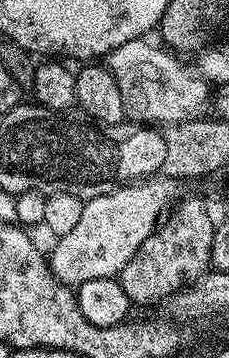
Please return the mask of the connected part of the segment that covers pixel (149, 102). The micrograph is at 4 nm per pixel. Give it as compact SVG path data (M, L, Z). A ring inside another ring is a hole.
M138 39L123 43L109 53L107 64L119 83L119 91L123 91L126 114L134 122L158 125L200 118L211 101L210 82L196 68L181 65L180 56L157 45L152 45L149 39Z

